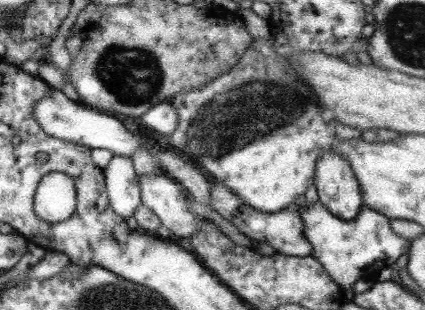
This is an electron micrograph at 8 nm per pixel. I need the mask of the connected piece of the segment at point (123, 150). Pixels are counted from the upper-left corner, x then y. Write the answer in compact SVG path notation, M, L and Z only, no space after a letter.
M49 87L49 93L35 102L33 106L33 117L40 129L53 138L76 143L84 148L106 149L112 156L123 156L130 158L140 147L142 139L128 132L126 128L113 116L105 115L104 112L89 109L78 101L67 99L60 90Z

